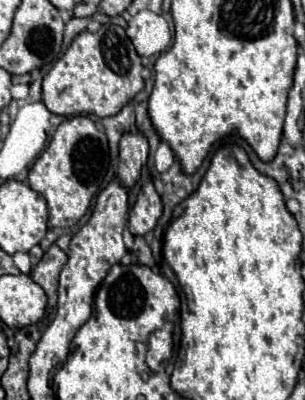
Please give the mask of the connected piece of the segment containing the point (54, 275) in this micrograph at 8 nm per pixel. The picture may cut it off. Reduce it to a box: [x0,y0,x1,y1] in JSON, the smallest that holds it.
[31,245,67,309]

